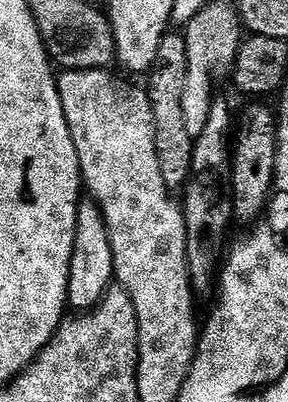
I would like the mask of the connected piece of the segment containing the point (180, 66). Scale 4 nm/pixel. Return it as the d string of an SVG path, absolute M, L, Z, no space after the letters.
M167 32L159 40L159 52L155 56L153 61L153 69L148 71L147 79L149 78L149 86L147 85L147 93L151 100L151 112L153 113L153 119L155 120L155 152L159 156L159 172L163 172L163 180L167 184L167 188L171 192L177 192L184 187L185 183L189 181L189 175L193 172L193 137L191 132L187 132L187 120L183 120L183 88L185 87L185 81L187 80L187 44L185 43L184 33L181 32Z

